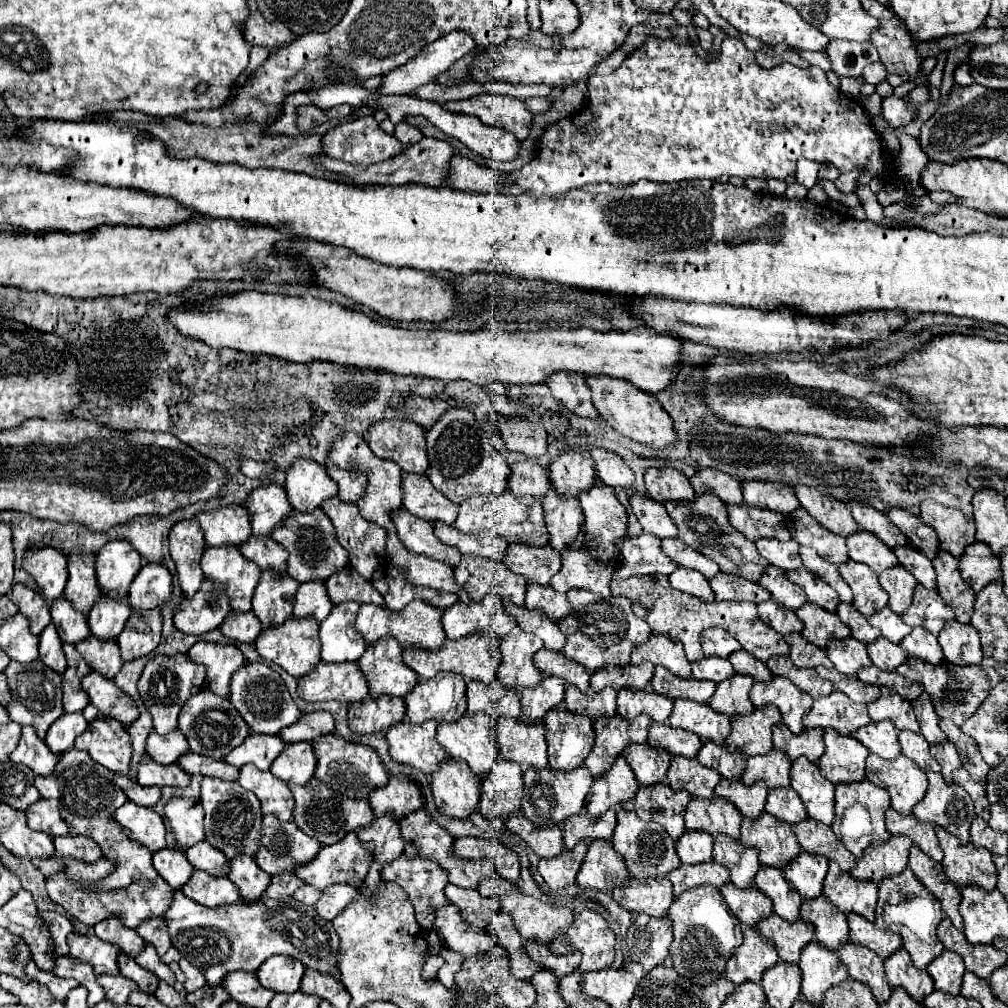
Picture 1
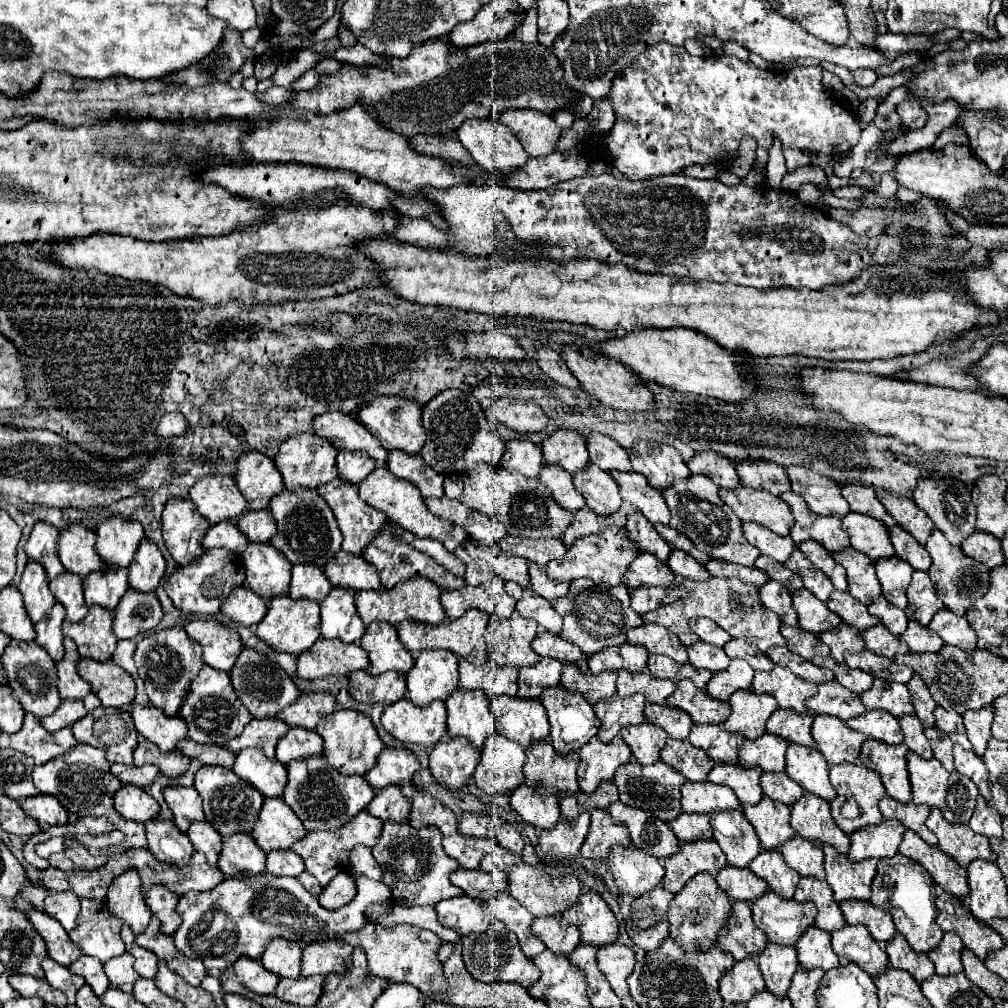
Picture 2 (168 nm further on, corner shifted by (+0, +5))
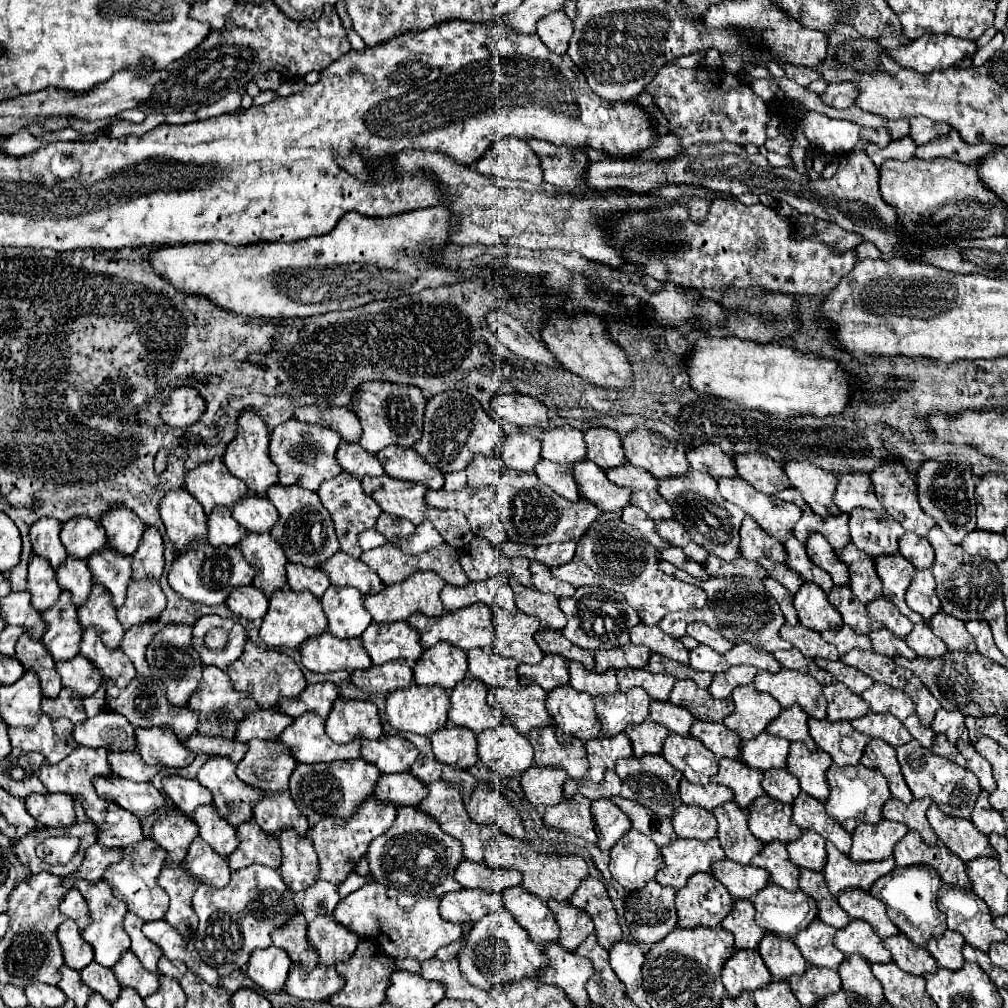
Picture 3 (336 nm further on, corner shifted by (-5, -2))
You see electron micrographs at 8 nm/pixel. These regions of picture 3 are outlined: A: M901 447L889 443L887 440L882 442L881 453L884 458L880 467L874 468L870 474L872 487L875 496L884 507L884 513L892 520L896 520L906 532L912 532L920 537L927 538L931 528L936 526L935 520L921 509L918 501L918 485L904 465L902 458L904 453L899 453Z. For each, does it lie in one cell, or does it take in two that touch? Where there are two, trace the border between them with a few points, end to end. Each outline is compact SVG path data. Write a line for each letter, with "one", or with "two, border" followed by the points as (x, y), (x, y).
A: one

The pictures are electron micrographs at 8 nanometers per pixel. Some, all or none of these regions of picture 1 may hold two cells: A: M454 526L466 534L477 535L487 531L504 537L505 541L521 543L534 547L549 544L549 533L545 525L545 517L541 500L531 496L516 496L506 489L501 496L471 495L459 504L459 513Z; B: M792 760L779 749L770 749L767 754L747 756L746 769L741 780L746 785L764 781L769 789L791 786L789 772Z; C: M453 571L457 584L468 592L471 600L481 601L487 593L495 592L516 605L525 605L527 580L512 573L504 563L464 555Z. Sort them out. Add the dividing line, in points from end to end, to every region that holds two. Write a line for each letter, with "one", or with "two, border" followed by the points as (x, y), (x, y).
A: one
B: one
C: one

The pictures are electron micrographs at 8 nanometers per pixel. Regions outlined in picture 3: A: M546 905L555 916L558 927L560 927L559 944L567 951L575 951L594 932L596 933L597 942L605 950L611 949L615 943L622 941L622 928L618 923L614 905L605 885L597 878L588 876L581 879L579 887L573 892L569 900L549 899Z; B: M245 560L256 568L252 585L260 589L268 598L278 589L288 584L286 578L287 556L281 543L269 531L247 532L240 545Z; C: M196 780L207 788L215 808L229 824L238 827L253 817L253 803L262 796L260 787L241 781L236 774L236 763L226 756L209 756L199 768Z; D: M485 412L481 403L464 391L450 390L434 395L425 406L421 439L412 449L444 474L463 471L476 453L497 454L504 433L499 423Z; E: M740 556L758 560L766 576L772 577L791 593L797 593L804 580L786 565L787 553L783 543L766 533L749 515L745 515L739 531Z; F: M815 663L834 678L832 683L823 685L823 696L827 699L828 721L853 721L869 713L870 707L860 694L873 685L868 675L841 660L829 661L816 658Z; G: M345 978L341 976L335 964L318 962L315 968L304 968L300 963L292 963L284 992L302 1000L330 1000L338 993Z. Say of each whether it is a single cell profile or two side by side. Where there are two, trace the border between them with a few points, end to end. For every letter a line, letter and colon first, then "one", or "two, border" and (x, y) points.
A: two, border (567, 900), (589, 915), (594, 931)
B: one
C: one
D: one
E: two, border (758, 560), (761, 557), (767, 557), (774, 561), (785, 563)
F: two, border (834, 680), (842, 682), (859, 695)
G: one

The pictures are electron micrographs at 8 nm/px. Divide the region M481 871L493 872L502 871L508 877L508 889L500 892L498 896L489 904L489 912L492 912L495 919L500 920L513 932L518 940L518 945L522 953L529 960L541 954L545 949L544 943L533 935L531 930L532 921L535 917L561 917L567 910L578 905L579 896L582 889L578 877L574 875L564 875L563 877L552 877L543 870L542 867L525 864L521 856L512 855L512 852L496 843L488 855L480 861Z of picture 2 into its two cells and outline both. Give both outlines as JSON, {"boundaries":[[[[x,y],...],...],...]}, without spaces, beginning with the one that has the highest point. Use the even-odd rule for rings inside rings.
{"boundaries":[[[[496,843],[488,855],[480,861],[481,871],[493,872],[502,871],[508,877],[507,892],[512,899],[518,900],[528,912],[535,917],[561,917],[567,910],[578,905],[579,896],[582,889],[578,877],[574,875],[564,875],[563,877],[552,877],[543,870],[542,867],[525,864],[521,856],[512,855],[512,852]]],[[[507,891],[500,892],[489,904],[489,912],[492,912],[495,919],[505,924],[505,928],[508,928],[509,932],[516,935],[518,945],[526,958],[532,960],[534,956],[543,952],[544,943],[541,943],[531,930],[535,916],[532,916],[527,908],[518,903],[518,900],[512,899]]]]}

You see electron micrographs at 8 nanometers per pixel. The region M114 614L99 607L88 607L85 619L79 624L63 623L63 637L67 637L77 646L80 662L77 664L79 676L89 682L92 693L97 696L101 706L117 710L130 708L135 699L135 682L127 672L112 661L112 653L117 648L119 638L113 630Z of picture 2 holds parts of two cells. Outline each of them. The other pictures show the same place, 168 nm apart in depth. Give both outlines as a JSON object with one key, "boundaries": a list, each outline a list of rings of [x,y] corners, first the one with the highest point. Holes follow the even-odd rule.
{"boundaries":[[[[88,607],[85,619],[79,624],[63,623],[63,637],[76,644],[81,658],[104,663],[111,660],[119,642],[113,622],[114,614],[99,607]]],[[[81,658],[77,670],[79,676],[89,682],[92,693],[100,700],[101,706],[123,710],[133,705],[134,679],[112,659],[101,663]]]]}

